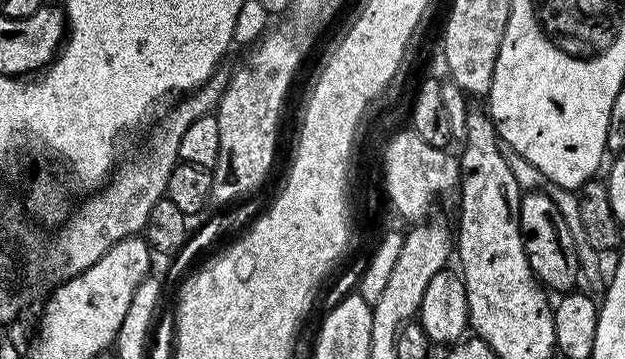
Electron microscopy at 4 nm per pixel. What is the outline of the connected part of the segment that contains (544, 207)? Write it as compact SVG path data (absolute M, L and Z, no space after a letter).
M541 192L523 193L520 204L520 232L524 240L524 252L534 277L547 291L570 292L580 282L576 245L573 244L572 232L564 224L560 208L547 194Z

